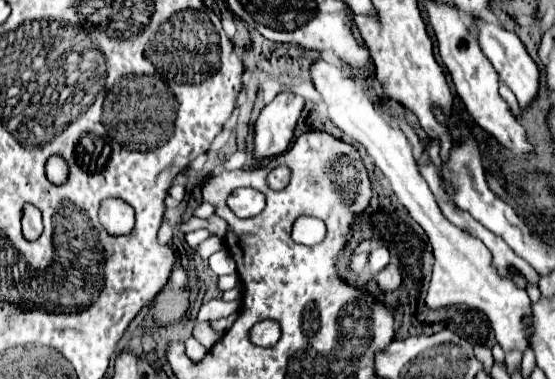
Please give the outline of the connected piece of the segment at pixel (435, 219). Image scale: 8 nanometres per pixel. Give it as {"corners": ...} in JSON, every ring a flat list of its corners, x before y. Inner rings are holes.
{"corners":[[333,51,323,53,323,57,325,60,312,61,310,77,316,91,320,93,322,103,326,105,328,119,342,133,346,133,348,137,356,139,360,145,366,147,366,153,374,159,374,165,390,181,398,201,406,207,410,217,426,231,432,243,434,275,430,281,428,295,424,299,426,307,440,309,446,305,464,304,468,308,482,311,490,319,490,325,496,333,496,341,502,345,502,349,524,351,528,347,528,341,526,341,526,331,522,329,522,313,530,309,530,299,526,291,518,287,512,279,502,277,498,273,498,269,492,263,492,253,480,239,458,229,442,215,434,193,420,175,420,169,412,157,412,145,408,143,406,135,374,109,364,89,356,85,356,81,352,81,350,71]]}

